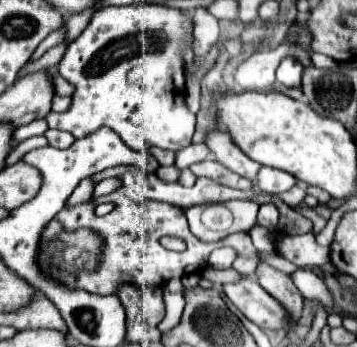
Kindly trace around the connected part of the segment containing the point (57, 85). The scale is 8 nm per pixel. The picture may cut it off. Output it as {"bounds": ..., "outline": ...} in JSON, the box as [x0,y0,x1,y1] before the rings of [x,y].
{"bounds":[50,71,72,95],"outline":[[[58,71],[54,73],[50,73],[50,79],[52,79],[52,85],[54,85],[54,91],[56,91],[56,95],[70,95],[72,93],[72,85],[68,83],[68,81],[64,81],[60,75],[58,75]]]}

